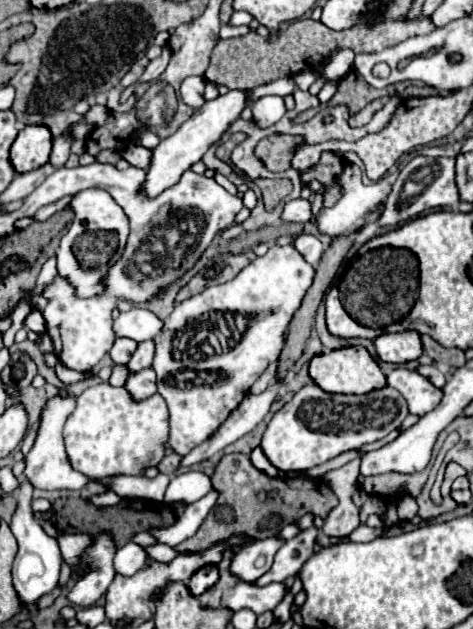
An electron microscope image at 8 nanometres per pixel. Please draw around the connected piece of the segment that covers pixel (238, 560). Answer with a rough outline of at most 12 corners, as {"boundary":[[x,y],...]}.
{"boundary":[[270,536],[234,554],[230,570],[254,582],[284,540]]}

